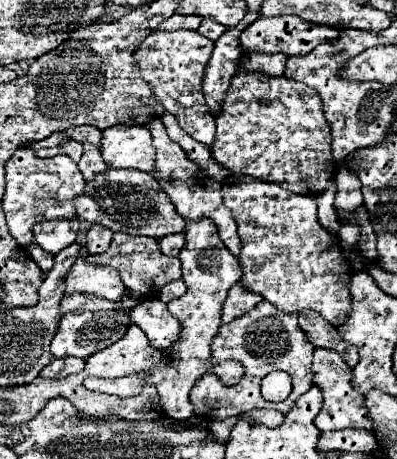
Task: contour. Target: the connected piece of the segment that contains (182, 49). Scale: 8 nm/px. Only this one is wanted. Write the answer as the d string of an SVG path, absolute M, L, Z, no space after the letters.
M177 30L177 32L153 32L149 34L133 52L133 58L139 66L141 78L151 86L155 100L165 108L165 112L173 114L181 128L205 144L209 150L215 138L215 118L207 114L207 106L203 102L201 80L205 74L205 64L211 58L213 42L203 38L197 30Z

